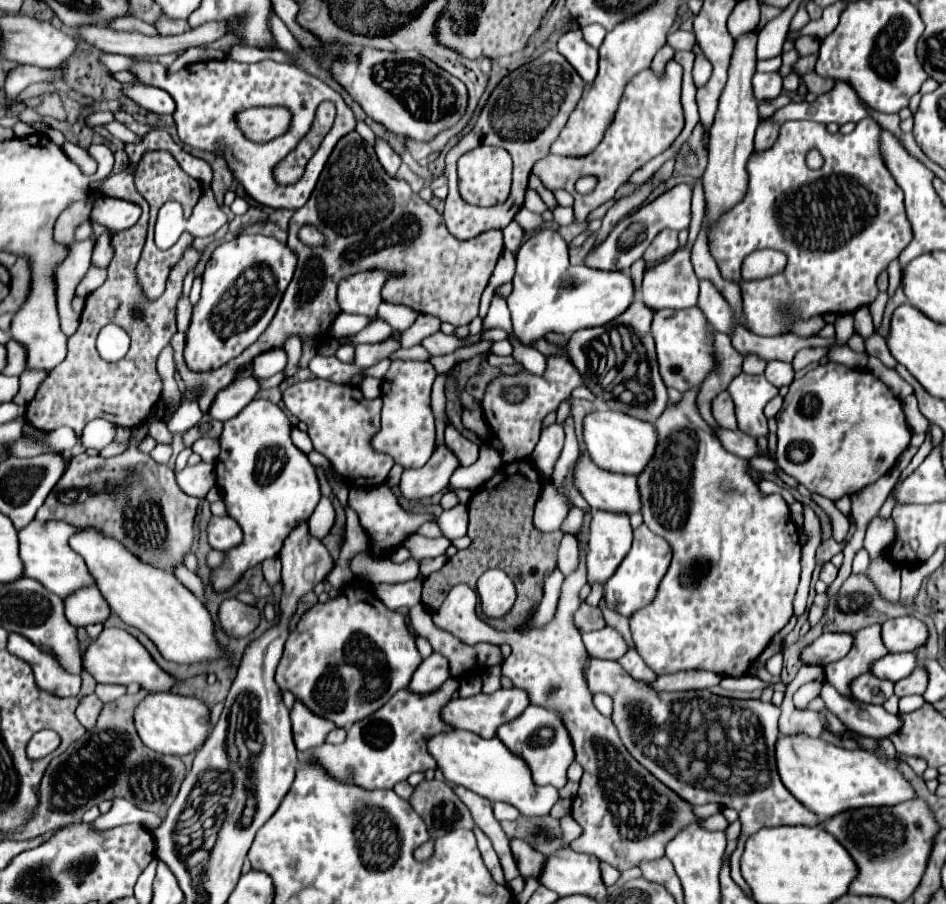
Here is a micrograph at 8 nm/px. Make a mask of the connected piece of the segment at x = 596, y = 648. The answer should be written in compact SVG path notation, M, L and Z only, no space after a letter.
M605 627L593 633L583 633L583 645L591 657L613 659L613 661L623 657L623 653L627 653L629 649L627 641L613 627Z

